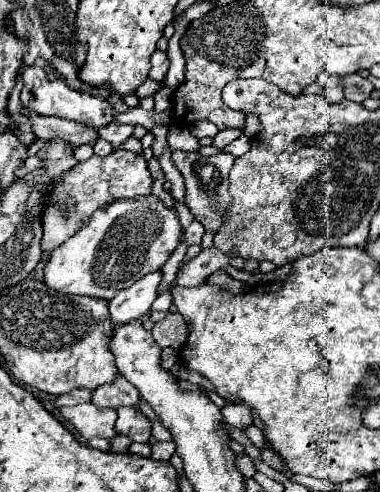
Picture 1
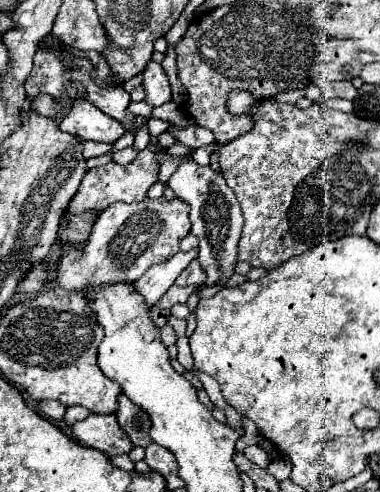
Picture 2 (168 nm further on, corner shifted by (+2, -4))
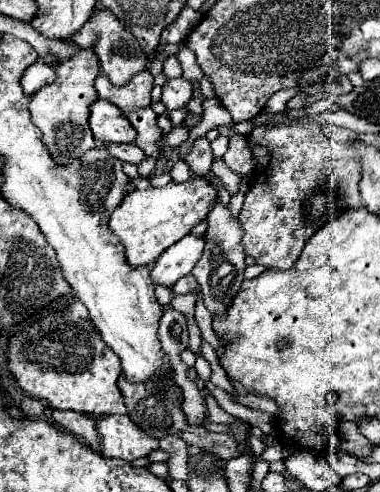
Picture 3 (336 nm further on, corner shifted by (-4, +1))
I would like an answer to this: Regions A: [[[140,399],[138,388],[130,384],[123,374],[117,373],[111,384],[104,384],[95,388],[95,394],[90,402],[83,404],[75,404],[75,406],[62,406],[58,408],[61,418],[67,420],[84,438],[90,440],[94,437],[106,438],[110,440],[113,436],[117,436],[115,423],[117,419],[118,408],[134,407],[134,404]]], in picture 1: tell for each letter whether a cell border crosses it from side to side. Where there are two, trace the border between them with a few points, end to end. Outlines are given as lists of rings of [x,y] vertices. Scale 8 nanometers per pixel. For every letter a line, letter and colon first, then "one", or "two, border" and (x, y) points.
A: two, border (90, 401), (99, 407), (111, 407), (117, 410)

